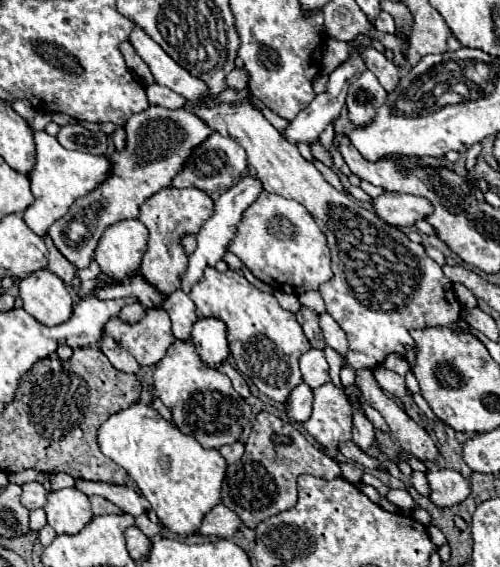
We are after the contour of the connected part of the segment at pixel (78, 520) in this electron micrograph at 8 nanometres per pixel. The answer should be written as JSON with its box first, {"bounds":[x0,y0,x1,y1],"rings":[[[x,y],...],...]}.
{"bounds":[45,487,93,535],"rings":[[[75,487],[49,493],[45,513],[47,523],[59,535],[77,535],[93,519],[89,499]]]}

